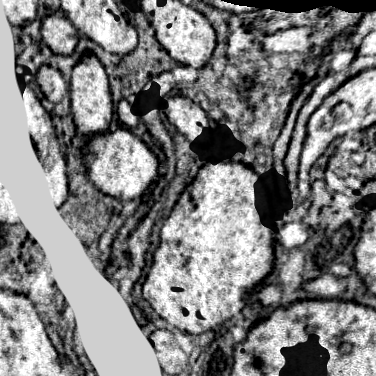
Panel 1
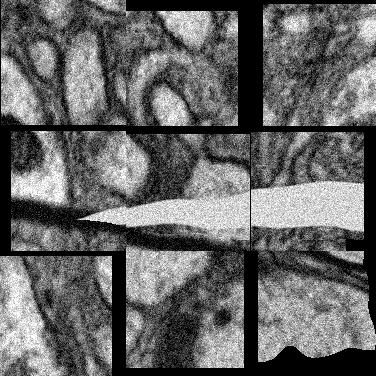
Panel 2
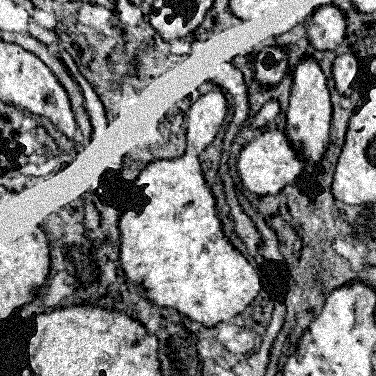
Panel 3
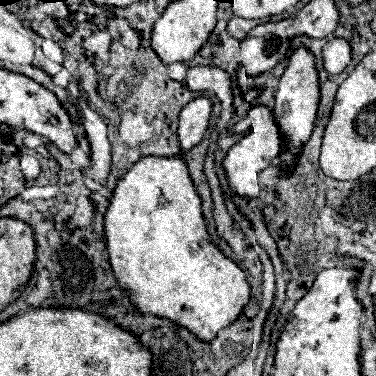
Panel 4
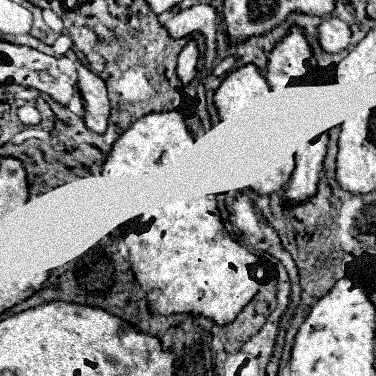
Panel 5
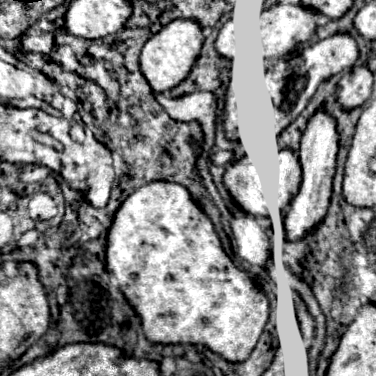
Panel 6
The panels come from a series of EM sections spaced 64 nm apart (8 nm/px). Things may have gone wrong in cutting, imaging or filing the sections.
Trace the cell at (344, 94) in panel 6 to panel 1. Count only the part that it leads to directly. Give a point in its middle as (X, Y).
(52, 84)

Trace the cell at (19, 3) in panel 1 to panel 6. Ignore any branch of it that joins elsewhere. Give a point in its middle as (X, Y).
(375, 21)

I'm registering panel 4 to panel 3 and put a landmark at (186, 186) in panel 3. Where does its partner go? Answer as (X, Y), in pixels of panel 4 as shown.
(176, 182)

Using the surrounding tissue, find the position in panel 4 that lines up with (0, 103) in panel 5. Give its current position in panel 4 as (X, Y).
(1, 155)

